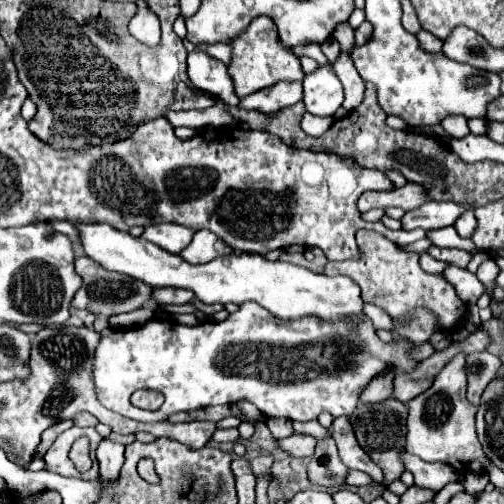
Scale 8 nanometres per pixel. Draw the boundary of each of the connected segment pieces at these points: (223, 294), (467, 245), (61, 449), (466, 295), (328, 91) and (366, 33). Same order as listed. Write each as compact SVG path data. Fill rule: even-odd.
M75 224L79 232L79 242L87 258L97 262L109 272L119 272L155 288L173 287L193 290L195 296L205 304L243 304L257 302L275 316L295 318L303 314L317 314L329 320L339 316L361 312L363 300L359 286L349 277L327 276L287 262L269 262L259 254L231 254L215 258L207 264L187 264L179 254L169 254L163 248L143 240L133 238L129 232L111 228L109 224Z
M453 226L427 232L427 240L429 240L433 246L439 246L439 248L459 248L459 250L467 250L469 254L481 252L481 250L475 246L473 240L463 240L463 238L459 238L459 234L455 232Z
M73 426L73 428L69 428L69 430L65 430L63 434L59 434L57 436L57 440L53 442L53 446L49 448L49 452L45 454L45 464L47 464L47 470L51 470L51 472L57 472L57 474L61 474L61 476L69 476L69 478L83 478L83 480L95 480L95 476L99 476L99 464L97 464L97 460L95 460L95 450L97 450L97 446L99 446L99 442L101 442L103 438L97 434L97 430L95 428L77 428L77 426ZM79 436L89 436L89 440L91 440L91 458L93 458L93 466L91 466L91 470L87 470L87 472L79 472L75 466L73 466L73 462L69 460L69 448L71 448L71 444L79 438Z
M449 264L449 266L443 270L443 276L445 276L445 280L455 288L457 296L459 296L465 304L475 304L477 298L483 294L483 284L477 280L475 274L471 274L471 272L465 270L465 268L459 268L459 266Z
M331 64L319 66L303 78L303 102L315 116L333 116L343 104L343 86Z
M365 20L361 26L354 31L355 46L353 48L363 46L363 44L371 38L373 30L373 25L369 21Z

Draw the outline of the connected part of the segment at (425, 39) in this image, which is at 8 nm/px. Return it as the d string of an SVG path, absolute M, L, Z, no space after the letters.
M421 30L421 32L417 34L417 38L419 38L421 46L423 46L427 52L441 52L443 40L441 40L441 38L437 38L437 36L433 36L431 32L427 32L427 30Z

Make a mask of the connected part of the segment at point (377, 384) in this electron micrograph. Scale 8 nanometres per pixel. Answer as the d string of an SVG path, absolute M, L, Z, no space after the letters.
M383 374L383 376L377 376L369 386L367 386L367 392L363 392L361 396L361 402L367 402L367 404L375 404L375 402L383 402L387 398L393 398L393 374Z

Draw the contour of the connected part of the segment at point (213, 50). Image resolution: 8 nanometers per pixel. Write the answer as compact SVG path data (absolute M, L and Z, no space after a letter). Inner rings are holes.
M201 44L201 46L197 46L197 50L207 52L211 58L217 58L217 60L221 60L221 62L227 62L229 56L231 56L231 46L229 46L229 44L213 44L213 46Z

